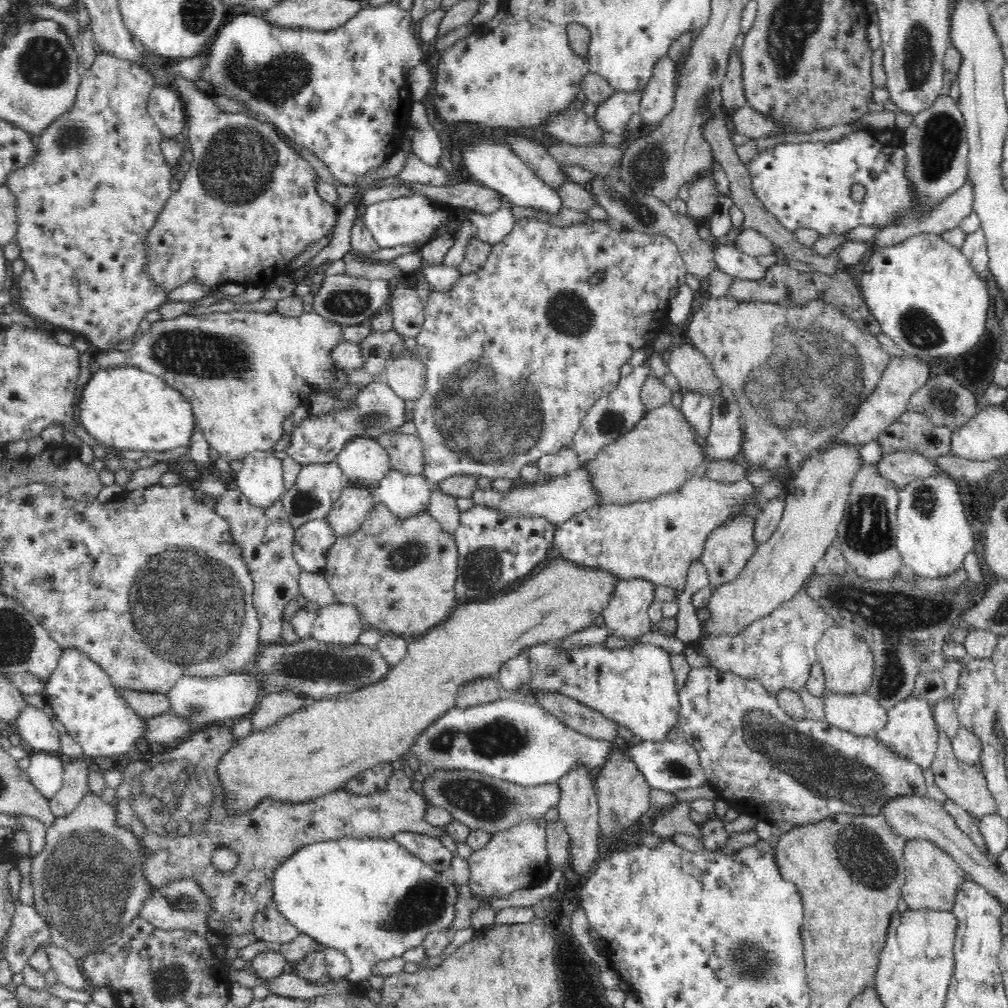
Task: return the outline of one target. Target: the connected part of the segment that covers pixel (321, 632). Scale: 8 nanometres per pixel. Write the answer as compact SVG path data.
M335 604L334 607L320 608L308 638L326 646L354 645L360 632L365 630L361 628L359 618L350 605Z

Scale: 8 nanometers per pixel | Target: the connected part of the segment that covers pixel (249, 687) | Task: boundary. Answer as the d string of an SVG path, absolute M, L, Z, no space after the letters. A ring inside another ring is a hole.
M256 671L225 674L213 677L184 677L168 692L172 709L192 719L192 726L198 728L210 722L236 721L249 716L260 700L262 681Z

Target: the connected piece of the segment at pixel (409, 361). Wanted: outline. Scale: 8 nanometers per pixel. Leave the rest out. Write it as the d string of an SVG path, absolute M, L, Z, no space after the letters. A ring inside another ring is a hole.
M416 357L390 359L385 364L381 379L398 398L413 403L426 388L427 368Z

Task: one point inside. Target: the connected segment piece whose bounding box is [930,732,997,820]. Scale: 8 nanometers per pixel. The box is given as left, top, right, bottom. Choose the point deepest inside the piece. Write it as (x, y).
(965, 784)

